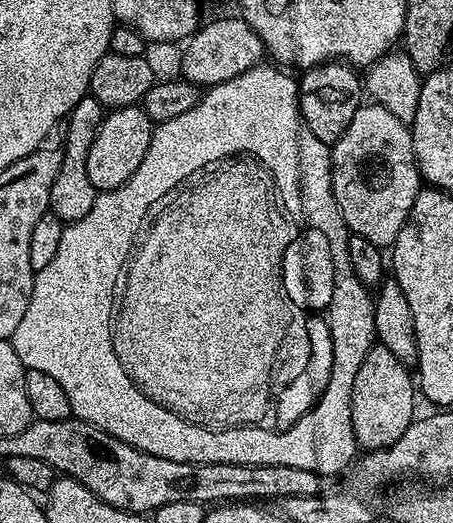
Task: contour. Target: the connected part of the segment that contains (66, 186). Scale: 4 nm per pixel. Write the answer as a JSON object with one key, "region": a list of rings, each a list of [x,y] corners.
{"region":[[[89,93],[81,101],[77,101],[77,105],[73,105],[71,114],[65,120],[65,128],[67,132],[63,135],[63,147],[61,146],[61,165],[57,169],[57,181],[53,181],[53,189],[51,190],[50,214],[56,215],[58,219],[62,219],[64,224],[76,223],[81,221],[81,217],[85,217],[85,213],[89,213],[89,209],[93,209],[93,201],[96,197],[96,189],[93,181],[89,181],[89,168],[86,163],[89,161],[89,148],[93,146],[93,137],[99,128],[99,122],[103,120],[105,108],[93,98]]]}

